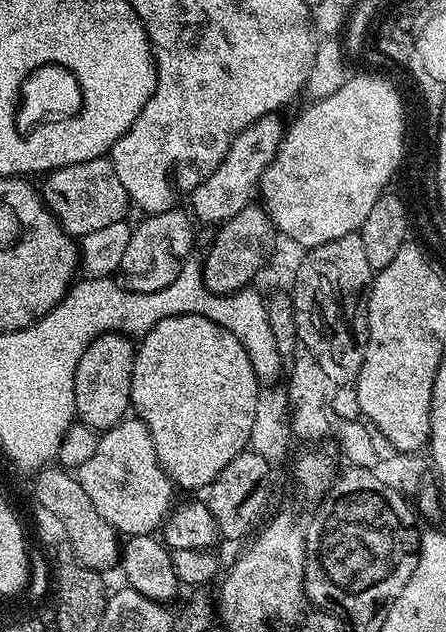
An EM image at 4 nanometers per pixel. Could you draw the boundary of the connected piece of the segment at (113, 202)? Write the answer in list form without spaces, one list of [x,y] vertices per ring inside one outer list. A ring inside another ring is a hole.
[[[108,157],[83,160],[79,164],[50,170],[44,175],[45,183],[40,183],[41,197],[52,212],[57,223],[70,236],[80,236],[87,227],[90,230],[104,228],[107,224],[126,221],[125,213],[131,210],[127,188],[119,184],[115,168]],[[86,222],[86,223],[85,223]]]

